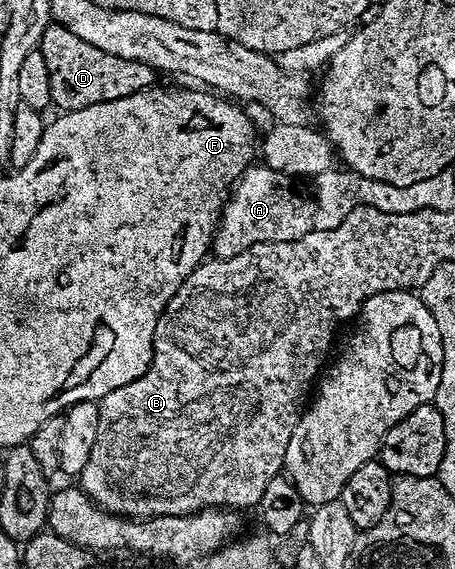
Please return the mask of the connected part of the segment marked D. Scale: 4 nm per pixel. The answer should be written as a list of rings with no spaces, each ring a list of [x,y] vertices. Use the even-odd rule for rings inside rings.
[[[50,23],[41,39],[39,51],[49,74],[51,104],[61,112],[74,112],[99,102],[114,101],[141,92],[156,83],[155,70],[146,63],[107,54],[83,38],[76,37],[62,24]]]

